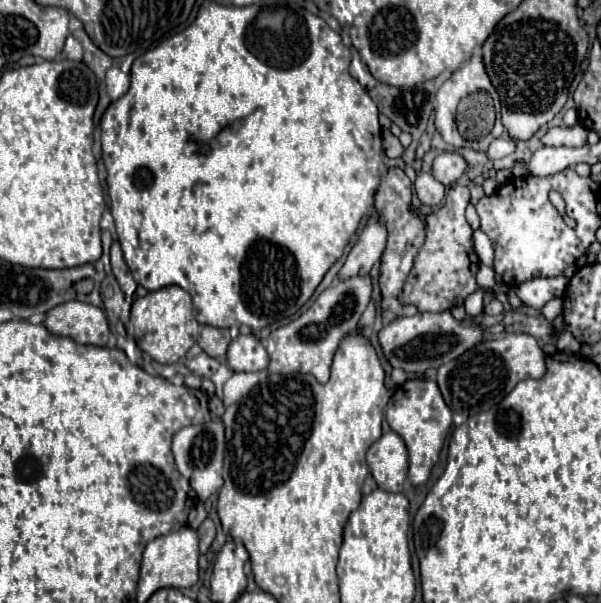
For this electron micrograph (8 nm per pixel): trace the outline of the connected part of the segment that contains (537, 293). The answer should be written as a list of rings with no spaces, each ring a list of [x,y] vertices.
[[[555,276],[555,278],[533,278],[523,284],[519,284],[517,296],[523,300],[523,304],[531,308],[541,308],[545,302],[549,302],[555,296],[563,296],[567,286],[567,278]]]

